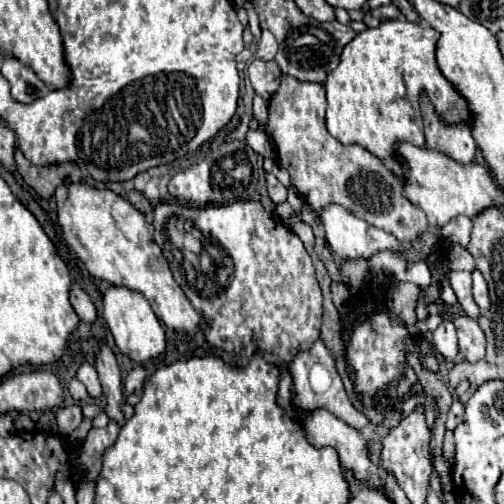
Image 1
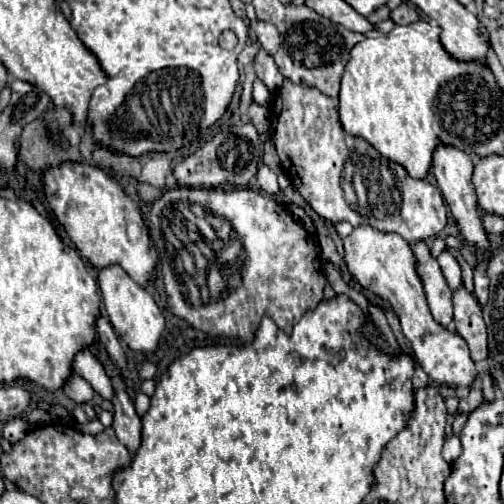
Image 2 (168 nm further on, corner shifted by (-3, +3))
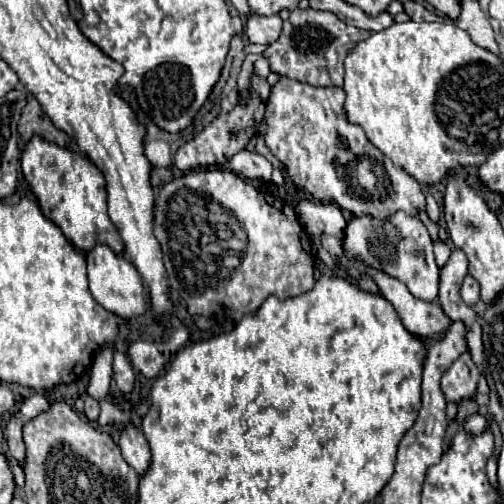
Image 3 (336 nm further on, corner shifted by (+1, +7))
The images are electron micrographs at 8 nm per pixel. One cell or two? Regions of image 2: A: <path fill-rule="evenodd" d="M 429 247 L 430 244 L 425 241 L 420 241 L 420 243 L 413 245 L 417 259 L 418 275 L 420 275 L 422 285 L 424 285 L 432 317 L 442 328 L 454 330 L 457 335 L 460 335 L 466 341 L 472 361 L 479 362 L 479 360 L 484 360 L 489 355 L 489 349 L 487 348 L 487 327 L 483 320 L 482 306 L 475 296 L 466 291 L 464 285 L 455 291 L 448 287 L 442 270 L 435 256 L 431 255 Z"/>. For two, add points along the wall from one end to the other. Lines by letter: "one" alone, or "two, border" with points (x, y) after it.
A: two, border (453, 291), (452, 310), (452, 329)

